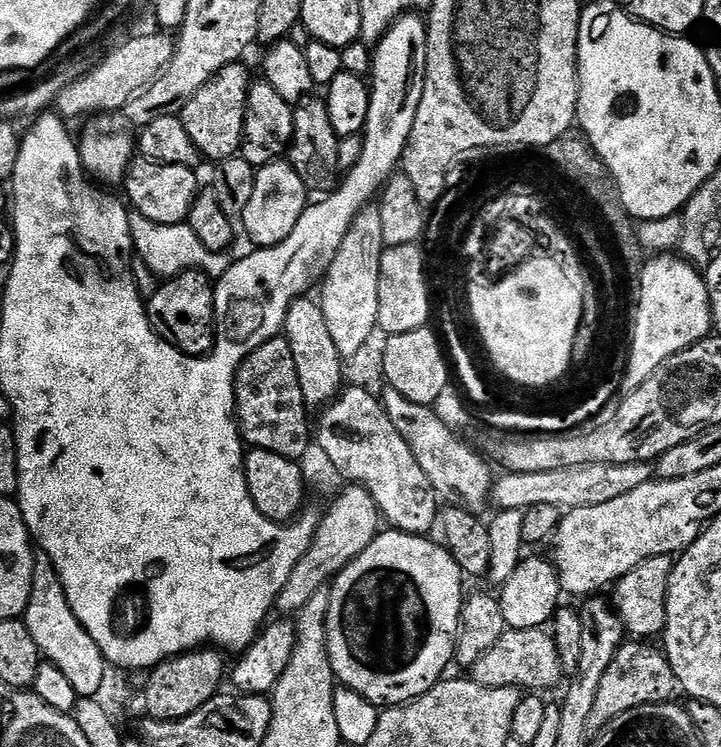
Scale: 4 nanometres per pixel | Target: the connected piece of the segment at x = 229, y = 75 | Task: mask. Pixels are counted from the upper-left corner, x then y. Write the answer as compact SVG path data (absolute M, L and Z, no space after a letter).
M237 62L214 74L214 78L210 78L210 82L206 82L206 86L202 86L202 90L198 90L198 94L194 94L194 98L190 98L190 102L186 102L186 106L180 111L182 126L186 126L186 132L198 146L200 155L205 161L228 160L239 153L240 144L244 140L244 115L248 109L248 91L252 89L254 83L254 76L251 76L242 65L243 63Z

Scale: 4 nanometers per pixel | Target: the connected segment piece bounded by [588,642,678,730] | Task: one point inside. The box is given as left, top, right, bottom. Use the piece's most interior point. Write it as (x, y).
(640, 675)

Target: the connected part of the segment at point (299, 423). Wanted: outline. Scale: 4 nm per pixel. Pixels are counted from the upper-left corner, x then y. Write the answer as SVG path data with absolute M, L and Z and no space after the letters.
M283 335L258 346L254 354L245 358L236 375L236 419L245 445L282 454L282 458L303 461L314 432L308 429L310 409L304 401L304 391L298 383L294 353Z

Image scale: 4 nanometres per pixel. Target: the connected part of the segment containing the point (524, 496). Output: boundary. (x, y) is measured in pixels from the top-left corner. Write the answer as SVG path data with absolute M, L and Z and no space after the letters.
M591 464L590 466L570 466L566 470L550 470L542 474L518 474L509 472L501 475L493 483L493 505L500 510L523 512L530 506L558 506L561 510L576 507L603 506L630 490L638 490L647 480L653 479L654 468L646 464Z

